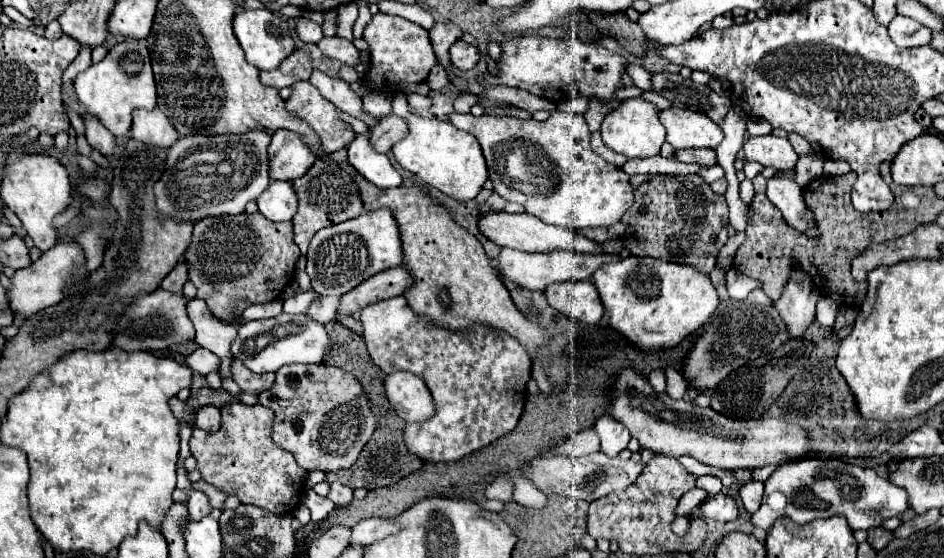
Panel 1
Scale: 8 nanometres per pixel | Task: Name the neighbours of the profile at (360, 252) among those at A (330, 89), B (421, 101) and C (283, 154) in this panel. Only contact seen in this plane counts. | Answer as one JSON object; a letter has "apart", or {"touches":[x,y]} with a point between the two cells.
{"A":"apart","B":"apart","C":"apart"}

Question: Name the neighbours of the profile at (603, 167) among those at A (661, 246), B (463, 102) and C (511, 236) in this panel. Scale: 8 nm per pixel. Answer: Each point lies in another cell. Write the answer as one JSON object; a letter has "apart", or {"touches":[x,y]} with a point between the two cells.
{"A":{"touches":[630,206]},"B":{"touches":[462,113]},"C":{"touches":[549,223]}}

